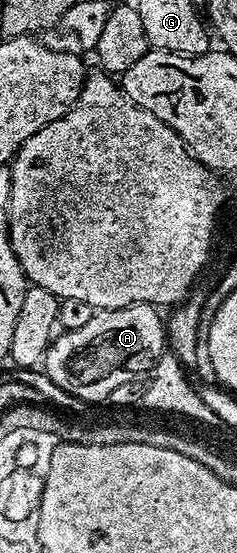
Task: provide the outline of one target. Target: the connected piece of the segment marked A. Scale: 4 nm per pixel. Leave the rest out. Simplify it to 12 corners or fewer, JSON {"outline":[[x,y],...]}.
{"outline":[[149,303],[95,310],[44,356],[47,377],[78,399],[105,400],[130,363],[164,354]]}

